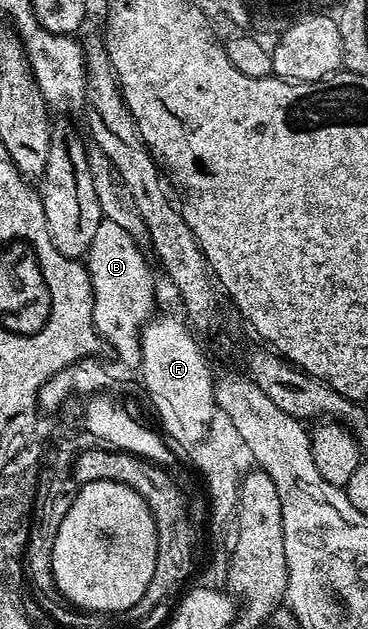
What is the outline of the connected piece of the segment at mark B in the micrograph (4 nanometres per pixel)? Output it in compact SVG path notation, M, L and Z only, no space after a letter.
M101 220L98 234L86 253L88 277L92 279L92 300L158 300L158 292L152 289L152 272L144 261L144 252L136 237L127 233L118 222Z

